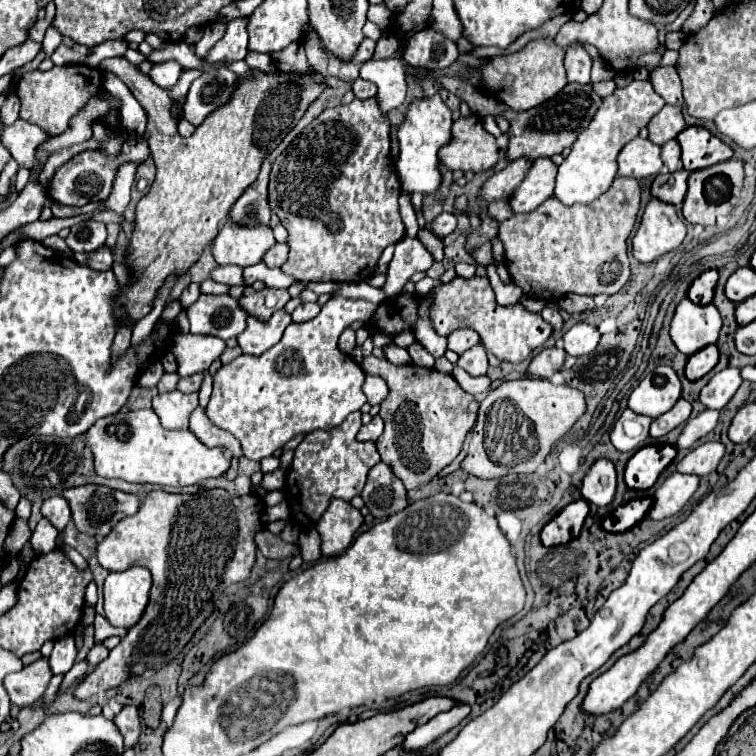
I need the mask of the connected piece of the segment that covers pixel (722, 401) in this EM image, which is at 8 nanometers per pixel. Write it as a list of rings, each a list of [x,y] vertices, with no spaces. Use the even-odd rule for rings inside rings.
[[[724,368],[724,370],[716,372],[710,378],[710,382],[700,390],[698,400],[706,408],[722,410],[728,404],[728,400],[734,396],[734,392],[738,390],[740,384],[742,384],[740,370],[738,368]]]

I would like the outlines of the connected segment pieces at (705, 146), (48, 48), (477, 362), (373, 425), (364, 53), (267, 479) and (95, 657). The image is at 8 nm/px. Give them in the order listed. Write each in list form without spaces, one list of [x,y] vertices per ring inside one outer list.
[[[702,126],[684,128],[676,140],[680,142],[682,164],[688,172],[702,170],[732,158],[732,148]]]
[[[48,28],[48,32],[46,32],[46,36],[44,36],[44,46],[42,46],[42,50],[46,52],[46,56],[52,56],[52,52],[60,46],[60,40],[62,40],[62,34],[56,30],[56,28]]]
[[[474,346],[468,352],[464,352],[458,362],[460,368],[464,368],[470,376],[484,376],[488,370],[488,358],[486,358],[486,350],[482,346]]]
[[[374,416],[370,424],[366,424],[366,426],[362,426],[362,428],[360,428],[360,432],[356,434],[356,440],[360,440],[360,442],[372,440],[372,442],[374,442],[374,440],[382,434],[382,430],[384,430],[382,418],[380,418],[380,416]]]
[[[364,38],[362,44],[358,46],[352,62],[366,62],[366,60],[370,60],[374,56],[374,48],[376,48],[376,42],[370,40],[370,38]]]
[[[278,468],[274,472],[268,472],[268,474],[264,474],[262,486],[266,490],[280,490],[284,486],[284,476],[286,476],[286,470],[282,470],[282,468]]]
[[[96,644],[90,652],[88,652],[88,664],[90,666],[98,666],[104,658],[108,658],[108,648],[104,644]]]

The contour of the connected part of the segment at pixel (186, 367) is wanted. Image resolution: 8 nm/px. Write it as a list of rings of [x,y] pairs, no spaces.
[[[176,334],[172,340],[172,354],[178,362],[180,376],[192,376],[196,372],[204,372],[210,364],[224,352],[224,340],[216,336],[198,336],[198,334]]]

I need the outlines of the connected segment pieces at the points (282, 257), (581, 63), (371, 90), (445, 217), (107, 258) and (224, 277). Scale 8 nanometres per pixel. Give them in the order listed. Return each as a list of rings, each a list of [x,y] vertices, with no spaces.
[[[274,244],[266,254],[264,254],[264,264],[268,268],[280,268],[288,258],[288,244]]]
[[[582,42],[570,44],[566,48],[566,58],[564,58],[566,74],[570,82],[580,82],[580,84],[590,84],[590,68],[592,68],[592,58],[584,50]]]
[[[358,78],[354,84],[352,84],[352,92],[356,98],[372,98],[376,96],[376,86],[374,84],[368,84],[366,80]]]
[[[442,212],[440,216],[436,216],[436,218],[430,222],[430,230],[432,230],[432,234],[438,236],[438,238],[448,236],[454,228],[456,228],[456,218],[454,218],[452,214],[448,214],[448,212]]]
[[[102,246],[100,250],[88,254],[86,266],[92,270],[110,270],[112,268],[112,250],[108,246]]]
[[[216,266],[210,270],[210,278],[228,286],[244,284],[242,282],[242,268],[240,266]]]

